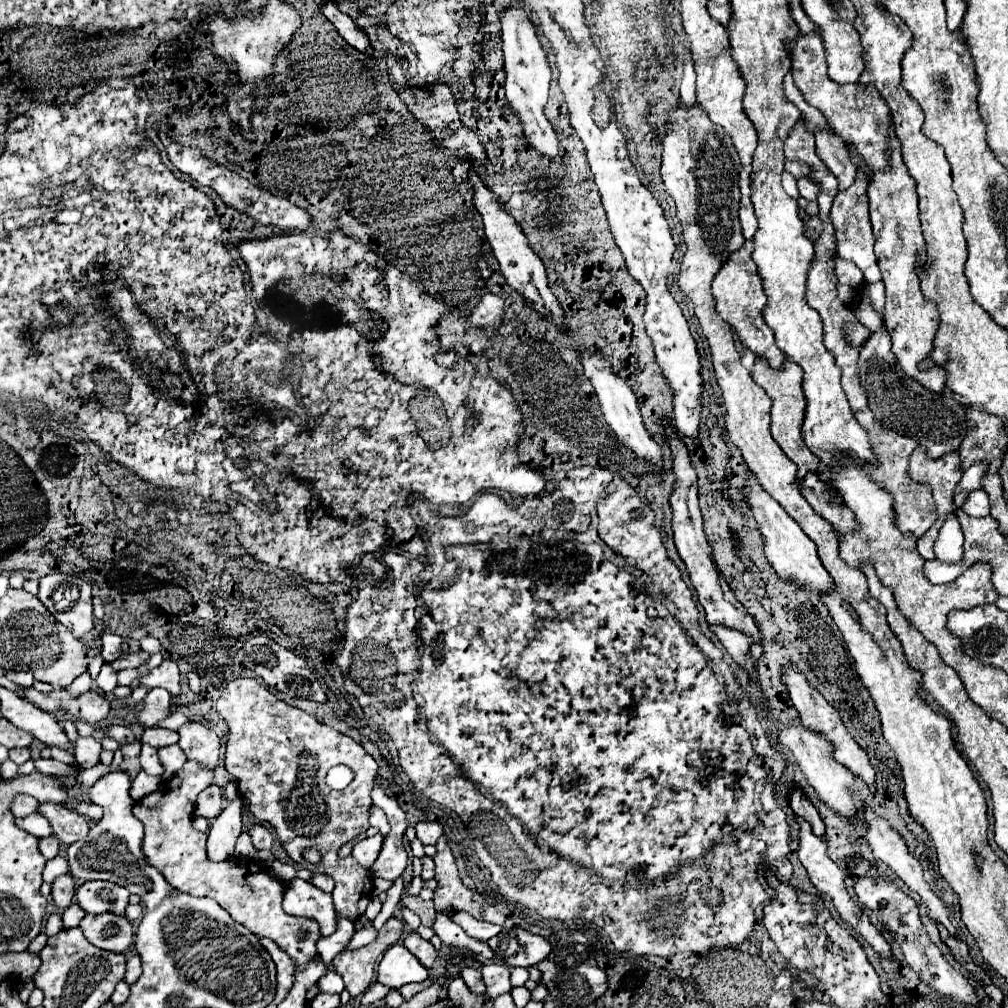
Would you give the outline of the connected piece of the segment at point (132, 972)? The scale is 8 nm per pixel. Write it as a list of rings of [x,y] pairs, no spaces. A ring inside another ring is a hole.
[[[129,959],[127,961],[127,973],[125,973],[125,981],[129,985],[133,985],[141,975],[141,959]]]

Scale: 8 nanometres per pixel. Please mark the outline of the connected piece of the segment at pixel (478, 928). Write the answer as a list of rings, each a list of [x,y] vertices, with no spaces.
[[[457,913],[457,915],[451,915],[451,919],[473,939],[479,939],[479,941],[489,941],[493,935],[497,935],[501,931],[499,925],[493,925],[493,923],[487,923],[487,921],[479,921],[467,913]]]

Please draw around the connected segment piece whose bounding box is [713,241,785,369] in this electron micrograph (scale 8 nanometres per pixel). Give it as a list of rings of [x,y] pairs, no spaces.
[[[747,241],[743,245],[743,249],[733,253],[727,259],[727,263],[721,267],[721,271],[715,275],[715,279],[713,279],[713,297],[717,301],[715,311],[719,313],[719,317],[723,321],[727,321],[735,329],[735,333],[739,335],[745,349],[755,353],[755,357],[759,357],[759,359],[767,359],[767,363],[773,369],[781,369],[781,365],[785,363],[785,353],[775,345],[773,333],[771,333],[771,329],[767,329],[767,325],[761,317],[761,309],[763,309],[767,297],[763,295],[763,283],[755,269],[753,259],[751,259],[751,249],[753,249],[753,245],[751,245],[751,241]]]

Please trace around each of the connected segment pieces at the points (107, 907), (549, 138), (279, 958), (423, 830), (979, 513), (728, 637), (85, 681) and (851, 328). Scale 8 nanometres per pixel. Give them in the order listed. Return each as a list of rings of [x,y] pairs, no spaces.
[[[85,881],[77,889],[75,899],[85,913],[109,911],[121,915],[129,903],[129,893],[127,889],[109,881]]]
[[[507,9],[501,17],[501,35],[503,35],[503,55],[505,55],[505,93],[507,103],[515,117],[519,117],[523,135],[527,143],[541,155],[555,159],[559,153],[559,137],[553,131],[549,119],[545,117],[543,109],[549,95],[549,81],[551,81],[551,69],[547,65],[545,51],[541,49],[541,43],[535,35],[535,27],[529,21],[527,13],[523,9]]]
[[[267,937],[261,939],[261,945],[269,951],[271,959],[277,965],[277,993],[275,993],[275,1005],[279,1005],[287,993],[293,987],[295,981],[295,973],[299,971],[299,965],[295,965],[295,961],[291,961],[291,957],[287,957],[287,953],[283,953],[283,949],[279,949],[279,945],[275,945],[275,941],[269,941]]]
[[[437,821],[417,823],[417,825],[415,825],[415,831],[417,831],[417,839],[419,839],[423,845],[437,845],[439,837],[445,835],[443,825],[437,823]]]
[[[983,489],[971,491],[969,497],[965,499],[965,503],[961,505],[961,509],[971,515],[971,517],[985,517],[989,515],[989,497]]]
[[[711,625],[709,629],[719,637],[719,641],[723,643],[723,647],[727,649],[727,653],[733,657],[733,661],[739,667],[743,667],[743,669],[747,669],[751,673],[749,679],[757,681],[757,667],[751,663],[751,659],[745,657],[747,651],[749,651],[749,639],[743,633],[735,631],[735,629],[721,627],[721,625]]]
[[[86,671],[72,682],[72,684],[68,687],[68,691],[75,696],[79,696],[90,690],[91,683],[91,676],[89,672]]]
[[[859,323],[847,325],[847,333],[849,333],[849,341],[853,345],[863,345],[871,337],[871,331],[865,325],[859,325]]]

